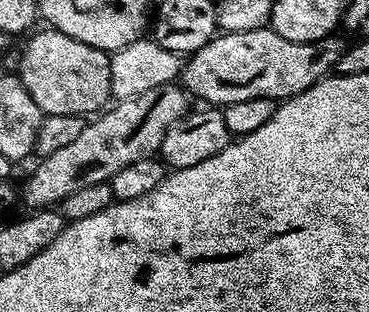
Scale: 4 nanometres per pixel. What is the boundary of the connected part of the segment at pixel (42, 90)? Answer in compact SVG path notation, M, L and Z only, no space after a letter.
M35 30L29 36L31 39L22 51L22 71L20 70L21 81L42 110L43 116L72 113L86 117L101 112L112 99L110 55L92 45L84 45L84 41L68 37L68 33L45 30Z

